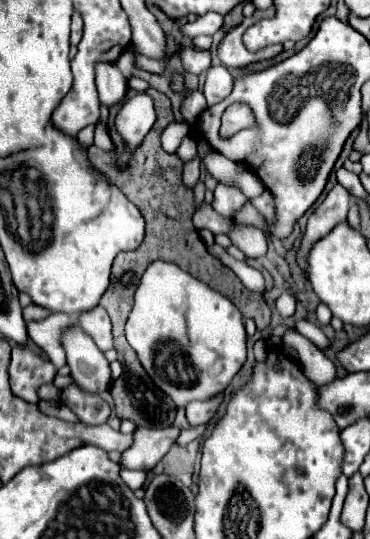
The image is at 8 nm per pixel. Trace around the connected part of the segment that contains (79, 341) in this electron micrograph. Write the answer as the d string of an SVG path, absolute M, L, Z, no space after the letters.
M72 323L62 333L62 347L66 351L66 363L76 385L88 393L102 393L110 385L110 367L104 353L92 343L90 335L80 331L78 323Z

